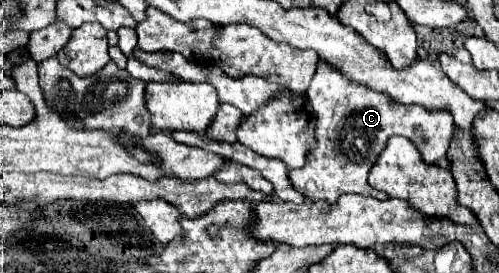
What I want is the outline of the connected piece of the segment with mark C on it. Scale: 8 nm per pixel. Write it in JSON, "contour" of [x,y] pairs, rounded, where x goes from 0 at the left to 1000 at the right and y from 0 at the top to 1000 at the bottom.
{"contour":[[[637,231],[633,275],[613,341],[637,436],[637,524],[633,546],[613,575],[613,604],[581,626],[581,663],[621,736],[673,744],[673,729],[693,707],[721,707],[762,736],[778,729],[778,714],[745,692],[733,648],[782,495],[818,502],[838,538],[854,597],[874,597],[902,538],[910,436],[898,421],[898,407],[854,407],[854,392],[838,385],[786,377],[778,348],[697,304],[697,289],[689,289],[681,260],[665,260],[657,231]]]}

